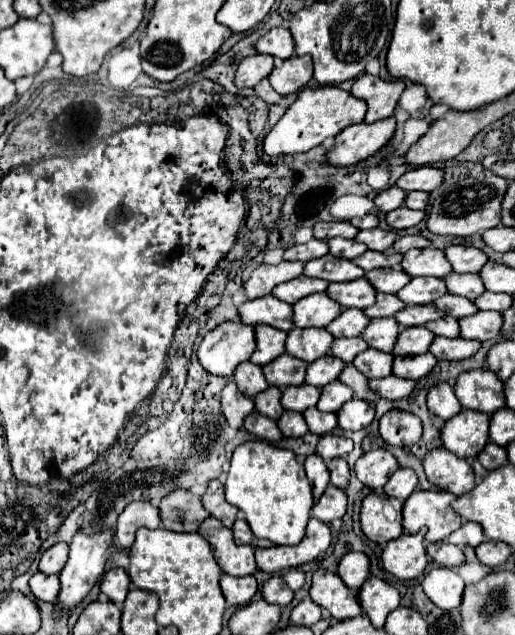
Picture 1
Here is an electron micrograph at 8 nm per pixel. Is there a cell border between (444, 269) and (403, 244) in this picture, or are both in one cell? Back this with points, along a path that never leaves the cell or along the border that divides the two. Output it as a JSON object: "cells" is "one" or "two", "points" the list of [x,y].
{"cells":"two","points":[[404,255],[409,250],[412,249],[423,249],[432,247]]}

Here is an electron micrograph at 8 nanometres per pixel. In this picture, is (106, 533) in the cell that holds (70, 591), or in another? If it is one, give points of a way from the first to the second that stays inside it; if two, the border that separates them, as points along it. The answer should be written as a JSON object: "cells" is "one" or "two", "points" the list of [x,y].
{"cells":"one","points":[[71,591],[87,550]]}

